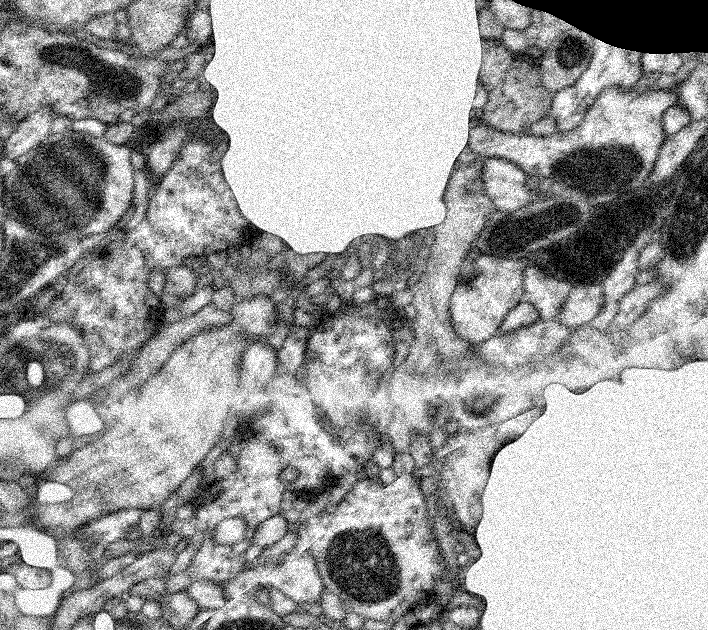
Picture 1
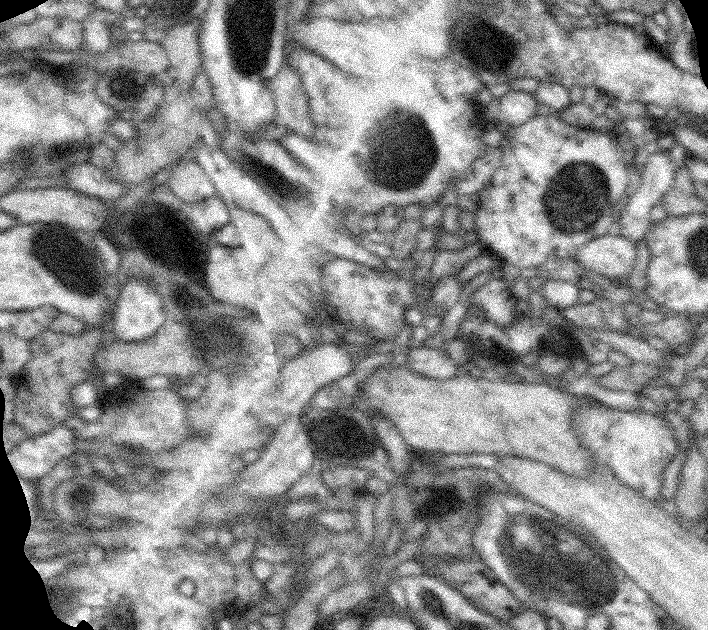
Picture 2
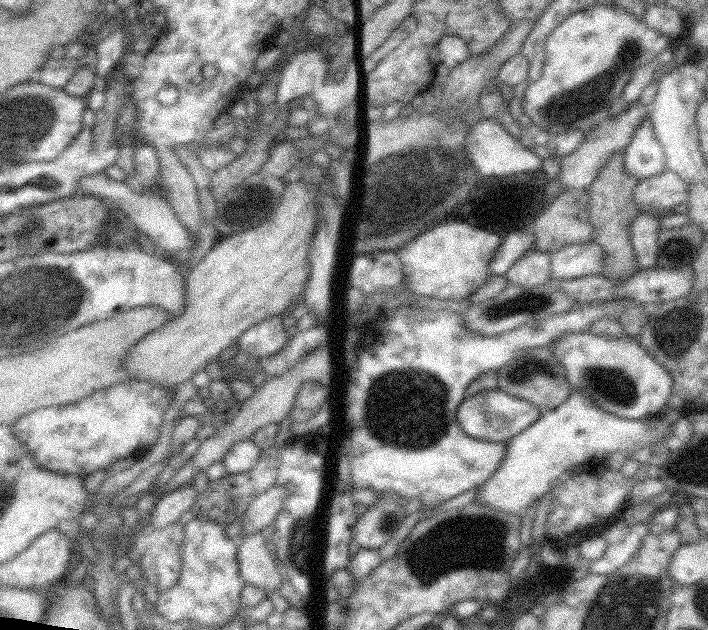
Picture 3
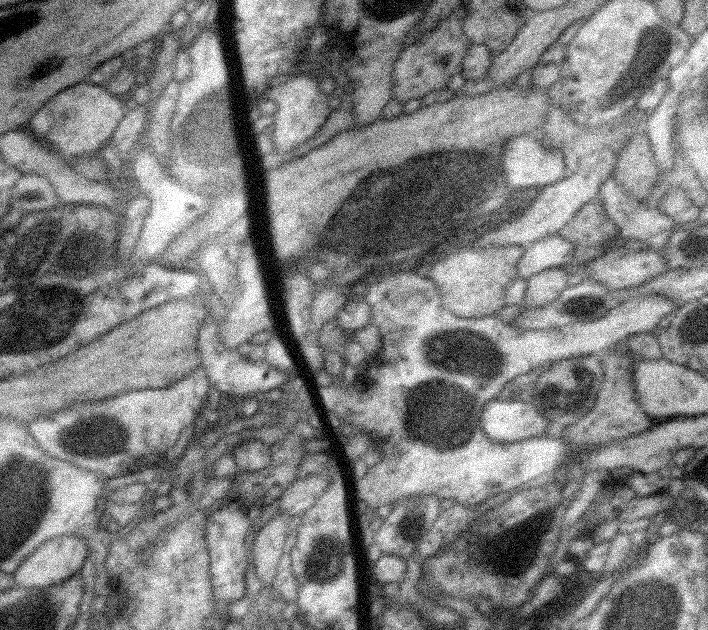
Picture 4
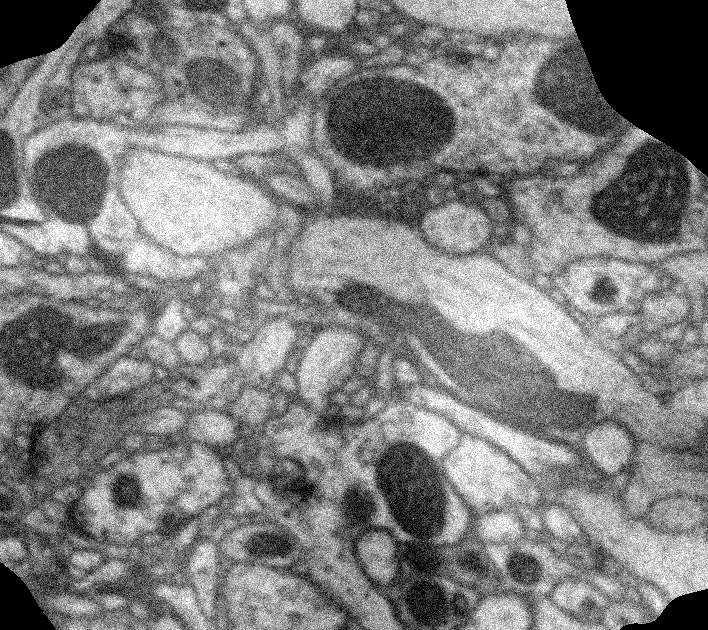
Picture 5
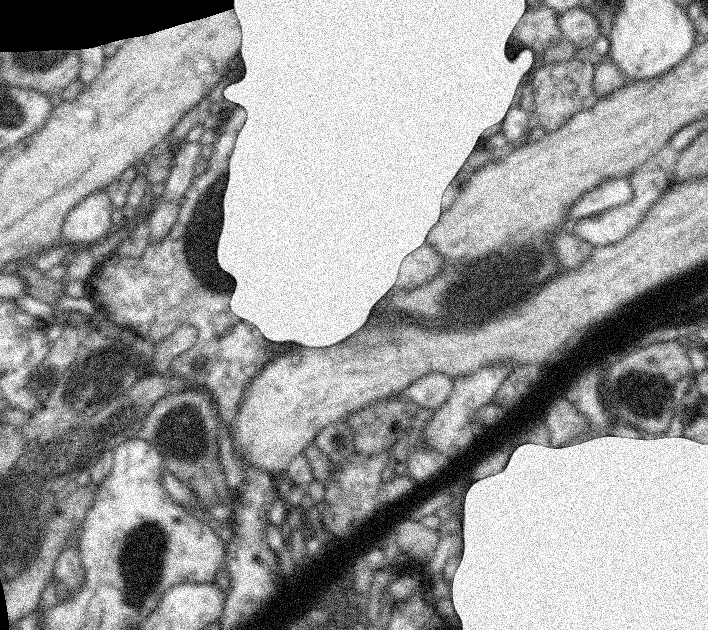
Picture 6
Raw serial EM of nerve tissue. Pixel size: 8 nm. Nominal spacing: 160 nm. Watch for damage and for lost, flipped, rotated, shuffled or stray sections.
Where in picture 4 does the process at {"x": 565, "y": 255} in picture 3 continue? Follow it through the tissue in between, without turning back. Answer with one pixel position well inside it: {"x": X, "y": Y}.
{"x": 625, "y": 270}

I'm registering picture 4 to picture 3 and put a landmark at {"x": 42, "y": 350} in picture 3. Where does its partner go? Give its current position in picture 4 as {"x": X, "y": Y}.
{"x": 57, "y": 362}

